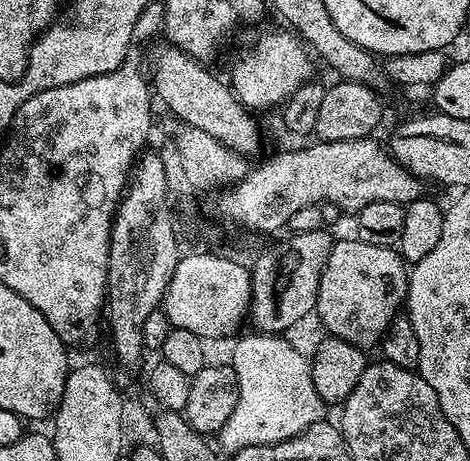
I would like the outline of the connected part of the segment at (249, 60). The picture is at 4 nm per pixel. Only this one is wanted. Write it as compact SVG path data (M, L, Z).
M289 28L266 30L254 38L247 50L238 54L238 59L230 66L228 85L242 105L251 112L281 107L287 98L304 83L311 81L314 66L310 63L312 54L301 38Z

